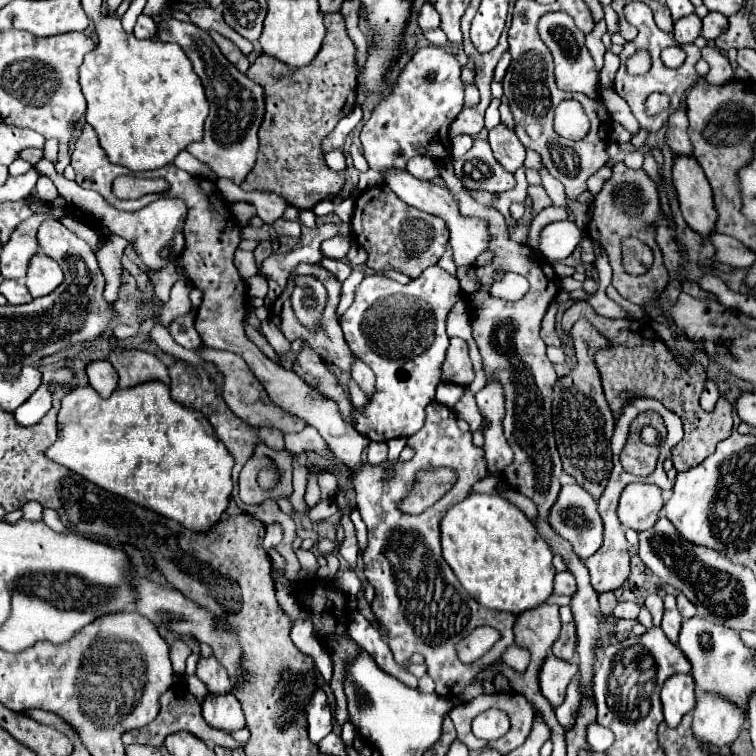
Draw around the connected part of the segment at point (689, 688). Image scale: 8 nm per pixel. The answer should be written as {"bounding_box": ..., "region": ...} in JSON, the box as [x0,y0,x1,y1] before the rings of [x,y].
{"bounding_box":[662,675,696,727],"region":[[[672,675],[662,687],[662,705],[668,727],[676,727],[680,719],[696,705],[692,675]]]}

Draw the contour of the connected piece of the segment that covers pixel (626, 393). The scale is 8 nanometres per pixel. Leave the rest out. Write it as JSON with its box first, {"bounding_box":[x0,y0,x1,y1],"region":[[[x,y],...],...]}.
{"bounding_box":[562,301,732,471],"region":[[[574,301],[562,315],[562,329],[570,333],[578,319],[588,319],[600,335],[604,335],[610,347],[594,353],[594,363],[600,371],[600,381],[604,387],[606,401],[614,413],[614,419],[620,417],[622,403],[636,397],[652,397],[664,403],[664,407],[672,409],[684,425],[684,439],[672,449],[672,461],[676,471],[688,471],[688,467],[696,467],[708,455],[714,453],[716,443],[726,439],[732,433],[732,405],[722,397],[716,403],[712,413],[706,413],[698,399],[702,395],[706,383],[706,371],[702,365],[692,365],[688,371],[682,371],[672,355],[666,351],[666,345],[656,335],[656,331],[648,325],[648,321],[628,321],[628,319],[606,319],[594,313],[588,301]]]}

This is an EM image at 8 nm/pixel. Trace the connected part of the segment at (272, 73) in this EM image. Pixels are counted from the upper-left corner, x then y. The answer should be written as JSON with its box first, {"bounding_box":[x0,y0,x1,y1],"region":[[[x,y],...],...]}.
{"bounding_box":[240,13,358,209],"region":[[[326,13],[324,21],[326,21],[326,37],[324,37],[322,49],[318,51],[316,59],[308,67],[284,67],[284,63],[280,63],[278,59],[272,59],[262,53],[246,71],[252,81],[260,83],[266,89],[266,115],[258,131],[258,137],[260,137],[258,161],[240,187],[244,191],[256,189],[256,191],[276,193],[284,197],[296,209],[312,209],[316,203],[324,199],[336,199],[346,181],[344,173],[336,173],[324,163],[322,139],[326,139],[328,131],[332,131],[336,123],[344,115],[348,115],[352,107],[356,105],[356,85],[358,85],[356,83],[356,75],[358,75],[356,47],[346,33],[344,19],[340,13]]]}

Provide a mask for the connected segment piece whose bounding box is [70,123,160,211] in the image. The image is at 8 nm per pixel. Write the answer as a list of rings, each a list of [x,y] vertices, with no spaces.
[[[88,123],[82,125],[82,133],[74,143],[74,151],[70,155],[70,165],[76,171],[76,183],[84,189],[98,191],[112,207],[124,209],[124,211],[136,211],[142,209],[142,205],[148,205],[160,195],[144,195],[142,199],[136,201],[118,201],[112,195],[112,181],[114,175],[128,175],[130,171],[126,167],[114,165],[106,155],[104,149],[96,143],[96,133]]]

